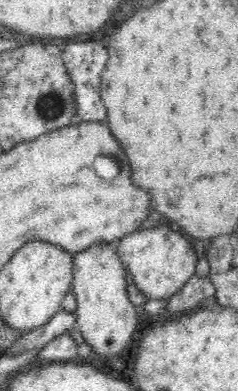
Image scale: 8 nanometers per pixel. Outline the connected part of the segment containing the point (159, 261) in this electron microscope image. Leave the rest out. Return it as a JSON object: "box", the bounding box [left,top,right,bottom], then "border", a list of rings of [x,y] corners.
{"box":[116,225,198,300],"border":[[[159,225],[150,229],[140,229],[118,240],[116,251],[125,262],[133,283],[149,300],[166,300],[178,294],[195,275],[198,258],[191,243],[180,231],[173,231]]]}

